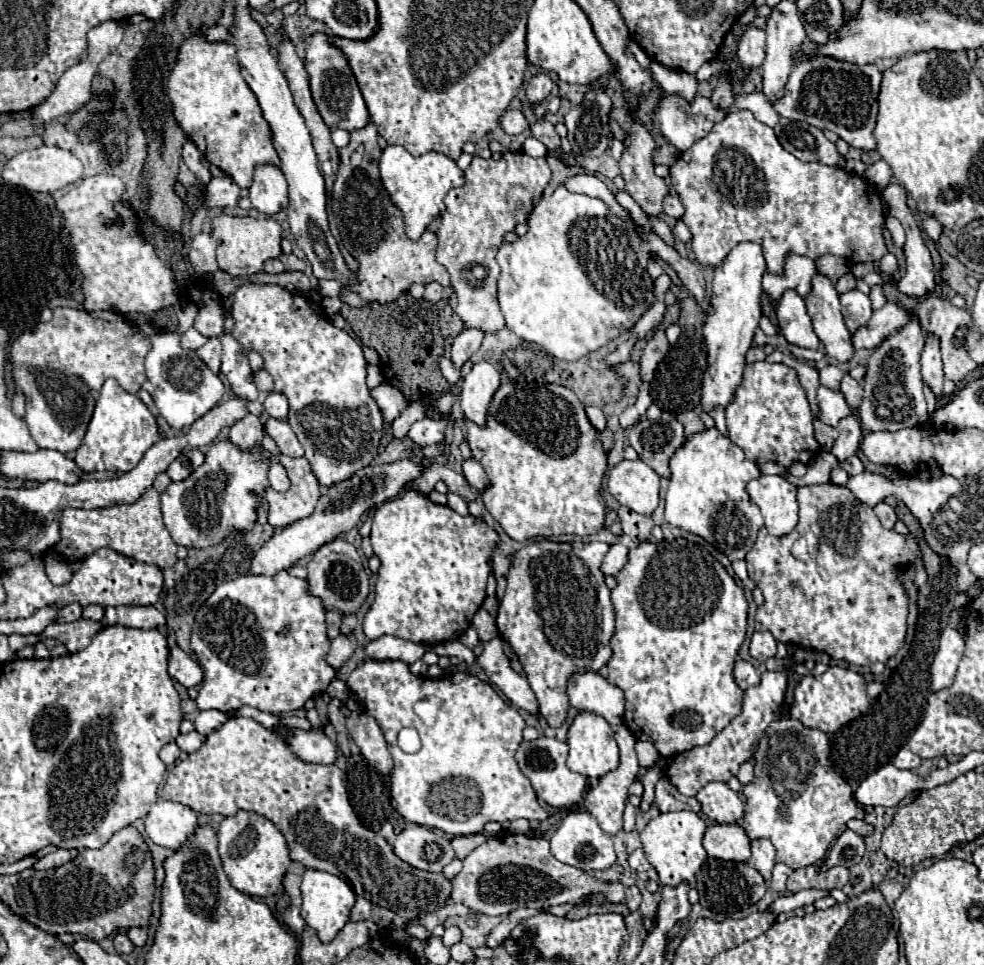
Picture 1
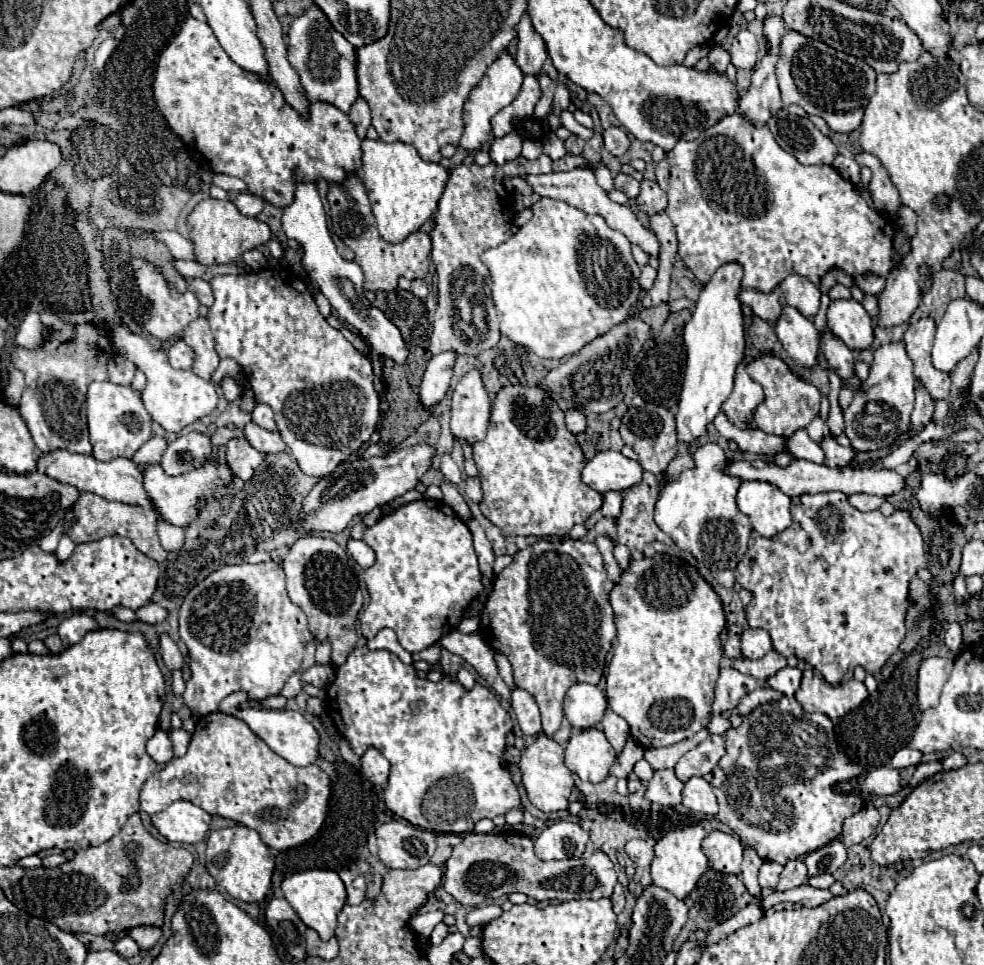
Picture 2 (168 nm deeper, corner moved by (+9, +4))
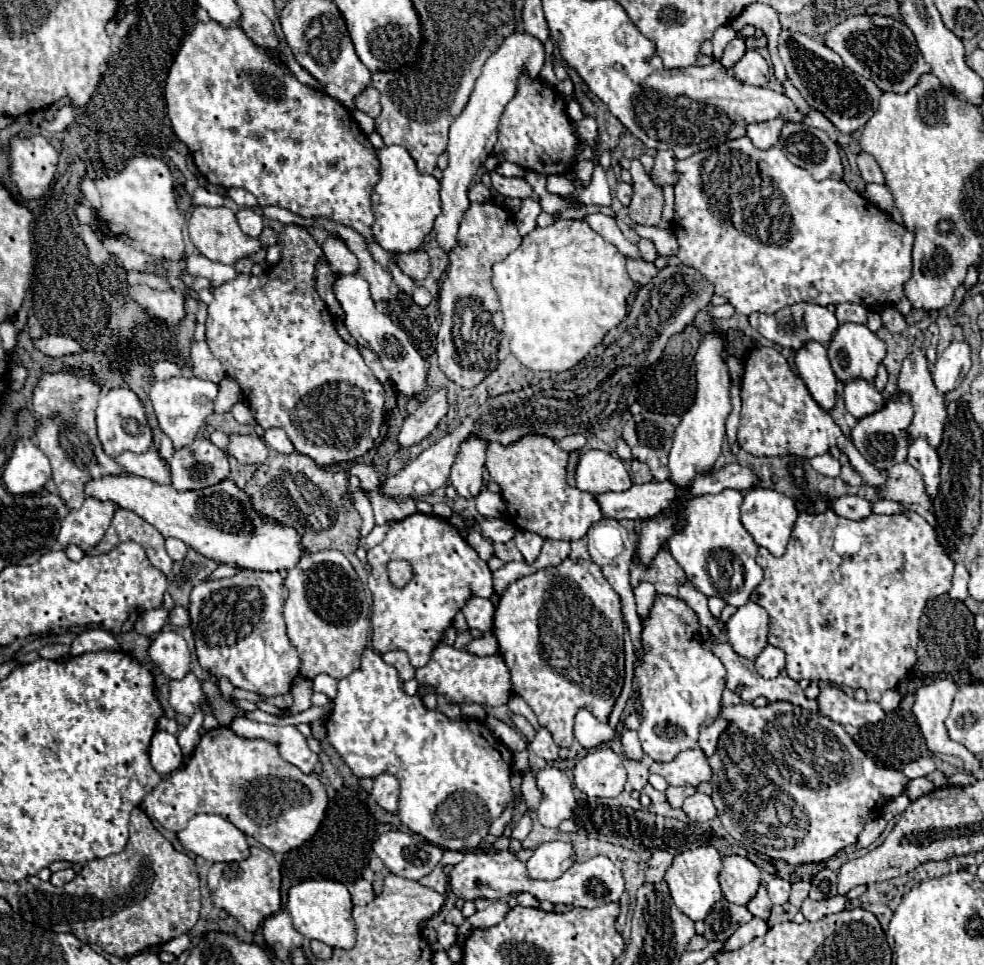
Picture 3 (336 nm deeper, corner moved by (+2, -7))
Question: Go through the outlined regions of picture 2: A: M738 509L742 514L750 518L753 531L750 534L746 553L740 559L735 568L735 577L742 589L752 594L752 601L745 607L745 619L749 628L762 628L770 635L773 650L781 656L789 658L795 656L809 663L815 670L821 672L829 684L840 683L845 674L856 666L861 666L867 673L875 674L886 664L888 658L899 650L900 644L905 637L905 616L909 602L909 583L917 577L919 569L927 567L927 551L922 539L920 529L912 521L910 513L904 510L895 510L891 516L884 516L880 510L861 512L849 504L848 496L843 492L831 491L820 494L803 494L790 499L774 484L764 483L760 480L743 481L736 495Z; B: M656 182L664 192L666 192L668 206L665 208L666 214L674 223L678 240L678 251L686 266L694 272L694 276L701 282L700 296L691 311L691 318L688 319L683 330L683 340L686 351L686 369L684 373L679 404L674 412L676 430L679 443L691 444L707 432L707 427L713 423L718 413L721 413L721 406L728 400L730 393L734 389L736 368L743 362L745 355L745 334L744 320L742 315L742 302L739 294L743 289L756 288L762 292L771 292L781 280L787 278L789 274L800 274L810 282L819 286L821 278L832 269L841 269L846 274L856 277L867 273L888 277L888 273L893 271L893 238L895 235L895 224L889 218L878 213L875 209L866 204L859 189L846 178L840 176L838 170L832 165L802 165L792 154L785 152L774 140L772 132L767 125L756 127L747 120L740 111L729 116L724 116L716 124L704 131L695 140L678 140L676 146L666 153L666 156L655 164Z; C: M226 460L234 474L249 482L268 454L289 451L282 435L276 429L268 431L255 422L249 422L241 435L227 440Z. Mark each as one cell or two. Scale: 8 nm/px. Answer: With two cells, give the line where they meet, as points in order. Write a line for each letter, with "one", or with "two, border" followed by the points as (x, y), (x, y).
A: two, border (791, 499), (790, 512), (792, 518), (787, 527), (769, 537), (753, 531)
B: two, border (701, 284), (707, 282), (724, 263), (737, 262), (743, 270), (740, 280), (743, 288)
C: two, border (241, 434), (254, 447), (267, 454)

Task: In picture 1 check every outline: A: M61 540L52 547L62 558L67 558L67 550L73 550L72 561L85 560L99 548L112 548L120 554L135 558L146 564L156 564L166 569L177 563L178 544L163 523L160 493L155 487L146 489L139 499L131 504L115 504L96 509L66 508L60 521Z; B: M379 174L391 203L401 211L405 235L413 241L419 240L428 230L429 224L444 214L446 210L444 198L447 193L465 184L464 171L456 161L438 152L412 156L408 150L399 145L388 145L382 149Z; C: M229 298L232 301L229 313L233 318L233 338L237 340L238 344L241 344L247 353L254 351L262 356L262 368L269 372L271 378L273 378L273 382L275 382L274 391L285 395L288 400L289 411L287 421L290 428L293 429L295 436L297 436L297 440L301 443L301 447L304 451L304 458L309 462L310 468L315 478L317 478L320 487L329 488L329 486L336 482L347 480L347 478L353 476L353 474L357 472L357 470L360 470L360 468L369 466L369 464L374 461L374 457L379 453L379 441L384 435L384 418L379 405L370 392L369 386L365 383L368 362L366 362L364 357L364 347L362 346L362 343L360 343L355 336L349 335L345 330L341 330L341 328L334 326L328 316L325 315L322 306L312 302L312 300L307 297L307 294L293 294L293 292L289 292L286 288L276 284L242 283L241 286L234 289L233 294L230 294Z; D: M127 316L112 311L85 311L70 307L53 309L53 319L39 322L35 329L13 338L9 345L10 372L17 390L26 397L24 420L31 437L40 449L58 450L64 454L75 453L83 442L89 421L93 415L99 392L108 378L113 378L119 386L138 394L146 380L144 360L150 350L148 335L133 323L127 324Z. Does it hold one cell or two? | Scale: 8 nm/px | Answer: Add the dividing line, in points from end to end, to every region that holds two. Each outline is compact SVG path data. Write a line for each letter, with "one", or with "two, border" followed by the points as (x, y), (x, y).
A: one
B: one
C: one
D: one

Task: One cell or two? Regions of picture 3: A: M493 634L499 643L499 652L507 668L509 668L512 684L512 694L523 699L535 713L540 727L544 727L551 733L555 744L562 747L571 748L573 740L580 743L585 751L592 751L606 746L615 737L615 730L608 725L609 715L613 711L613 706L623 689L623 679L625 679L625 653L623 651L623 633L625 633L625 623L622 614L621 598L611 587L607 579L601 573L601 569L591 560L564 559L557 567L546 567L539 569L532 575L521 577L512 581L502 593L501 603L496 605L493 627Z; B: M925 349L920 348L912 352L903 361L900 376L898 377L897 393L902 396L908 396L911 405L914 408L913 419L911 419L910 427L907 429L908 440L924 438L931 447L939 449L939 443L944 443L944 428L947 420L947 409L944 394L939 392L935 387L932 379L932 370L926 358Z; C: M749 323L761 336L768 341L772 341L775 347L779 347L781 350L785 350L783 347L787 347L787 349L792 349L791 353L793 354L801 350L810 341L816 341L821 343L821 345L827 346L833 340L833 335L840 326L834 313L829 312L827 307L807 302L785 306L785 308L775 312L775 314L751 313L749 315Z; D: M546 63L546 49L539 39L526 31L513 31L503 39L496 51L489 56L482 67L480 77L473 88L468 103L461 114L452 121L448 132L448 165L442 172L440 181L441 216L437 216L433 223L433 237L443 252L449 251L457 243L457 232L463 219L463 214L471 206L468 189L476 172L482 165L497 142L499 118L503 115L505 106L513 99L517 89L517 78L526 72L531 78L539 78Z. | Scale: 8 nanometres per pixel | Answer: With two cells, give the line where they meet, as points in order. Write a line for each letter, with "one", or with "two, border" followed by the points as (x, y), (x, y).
A: two, border (607, 723), (596, 718), (586, 708), (582, 708), (574, 716), (574, 739)
B: one
C: one
D: one

